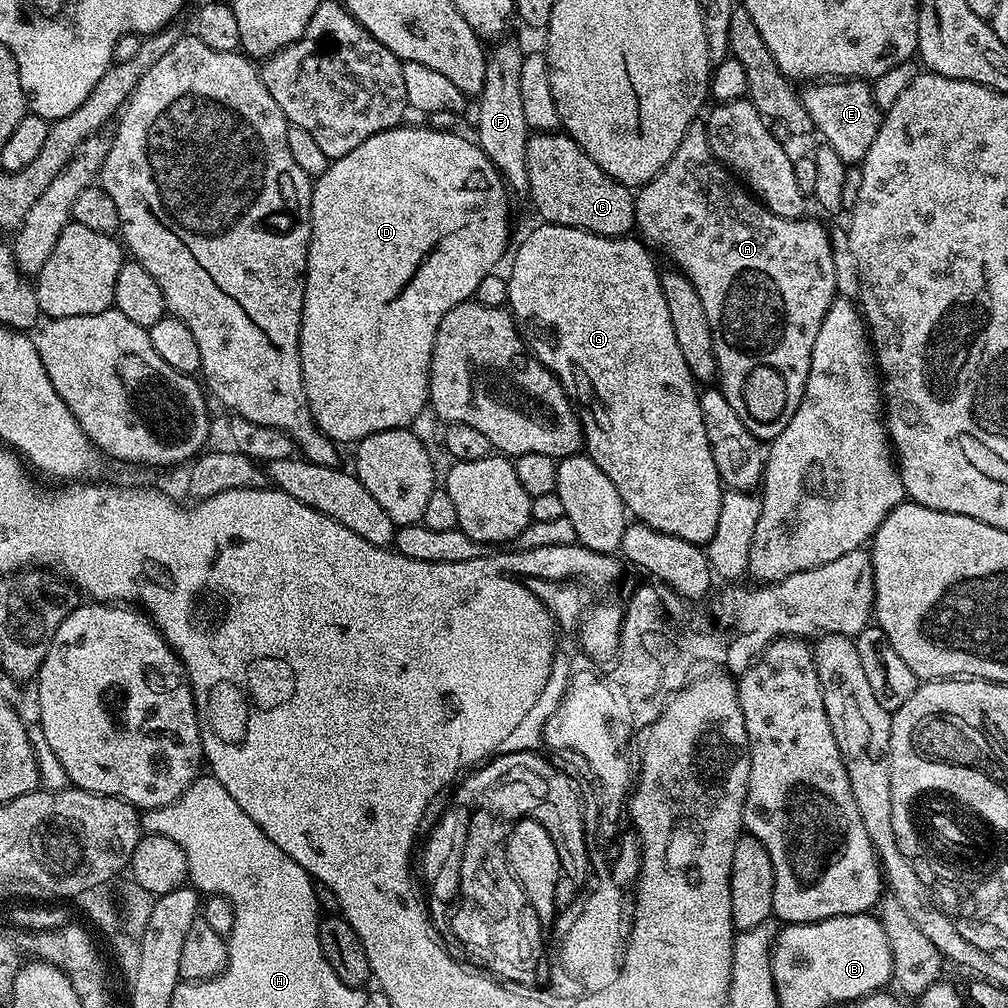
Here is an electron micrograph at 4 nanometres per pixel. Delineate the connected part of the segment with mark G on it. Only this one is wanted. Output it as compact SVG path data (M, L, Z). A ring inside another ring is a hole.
M538 223L536 229L516 248L516 257L512 260L512 273L507 273L508 302L507 311L511 312L516 322L516 330L520 333L529 352L542 362L558 378L558 382L568 393L568 399L579 409L580 427L584 429L584 448L586 454L614 482L614 490L622 494L625 509L637 521L662 534L674 535L701 546L707 546L710 538L714 538L714 529L718 527L718 513L722 510L722 498L725 487L720 482L718 466L714 466L714 454L710 438L706 438L706 422L702 422L700 409L700 392L697 381L692 379L686 366L686 358L682 358L682 350L678 350L678 338L674 338L674 326L670 326L670 310L666 310L666 298L660 285L660 272L652 261L653 253L647 244L631 235L600 236L570 226Z

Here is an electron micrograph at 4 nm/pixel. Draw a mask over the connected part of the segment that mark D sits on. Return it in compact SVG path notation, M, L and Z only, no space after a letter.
M424 126L424 128L408 127L391 128L385 132L376 133L373 137L366 138L360 146L356 146L350 153L342 158L331 161L326 174L315 177L312 186L312 233L310 234L310 242L308 243L308 269L304 275L304 305L302 306L302 322L300 323L302 382L306 386L306 398L308 399L308 405L312 411L314 422L325 436L329 436L329 438L339 442L341 445L348 443L351 445L353 442L365 440L370 434L378 434L382 430L407 428L413 423L411 420L419 418L420 411L426 408L428 404L428 371L430 370L430 362L432 361L434 338L436 337L436 331L442 322L442 318L447 312L454 310L454 306L471 301L475 297L476 291L478 290L478 282L482 282L482 278L486 278L486 274L497 271L498 265L496 263L503 258L504 251L508 248L508 196L510 197L510 192L504 183L504 177L500 175L500 171L490 162L487 154L478 146L468 148L468 143L470 142L469 137L461 136L459 131L440 131L431 126Z

